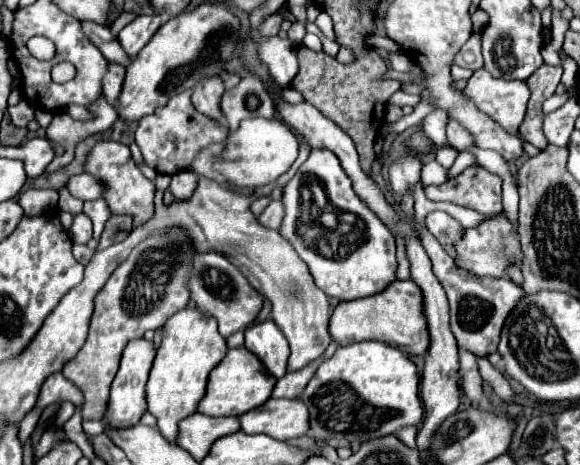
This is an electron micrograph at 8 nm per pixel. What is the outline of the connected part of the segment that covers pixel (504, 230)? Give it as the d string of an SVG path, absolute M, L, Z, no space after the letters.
M500 212L498 216L484 220L476 228L466 228L460 240L454 244L454 248L456 248L454 264L458 264L458 268L466 272L472 272L478 278L482 276L510 278L508 268L512 264L522 264L522 246L520 246L518 234L514 232L514 224L506 212Z

